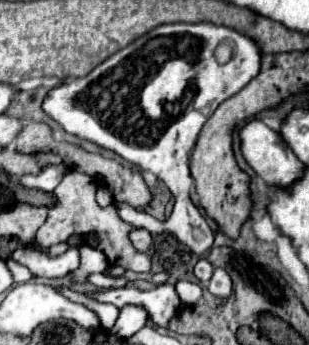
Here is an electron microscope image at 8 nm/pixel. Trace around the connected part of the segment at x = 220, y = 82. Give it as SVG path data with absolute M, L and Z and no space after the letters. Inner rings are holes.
M169 23L151 29L143 37L135 39L131 45L119 49L115 55L97 65L87 77L71 79L71 83L63 83L51 89L49 95L45 97L43 109L67 133L93 141L105 149L111 149L125 161L137 165L139 169L151 171L155 177L159 177L175 197L175 209L167 219L169 221L167 231L171 231L183 245L187 245L191 253L201 255L211 249L213 231L189 195L193 185L193 177L189 171L189 155L205 121L215 113L215 109L225 99L239 93L255 75L257 75L257 43L251 37L213 23ZM221 41L235 43L235 57L227 65L219 65L213 55L215 47Z

